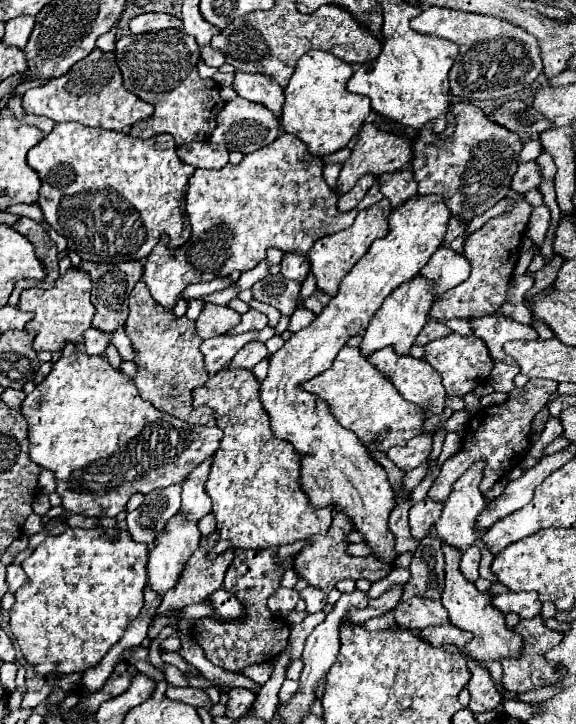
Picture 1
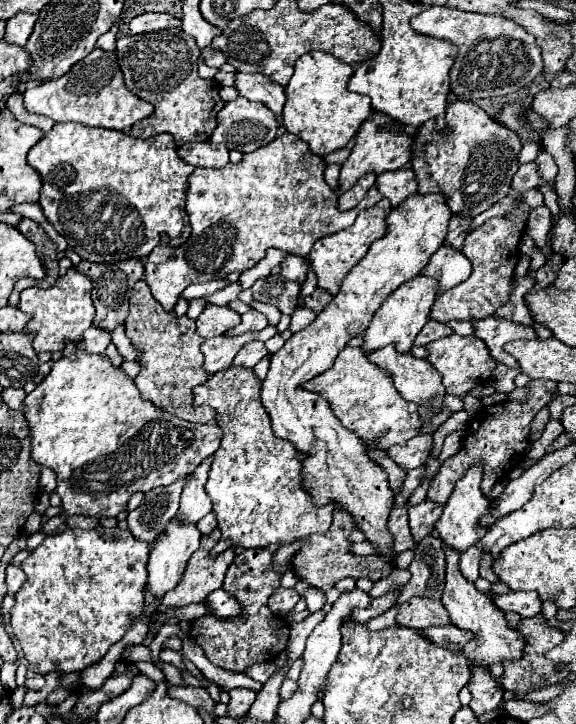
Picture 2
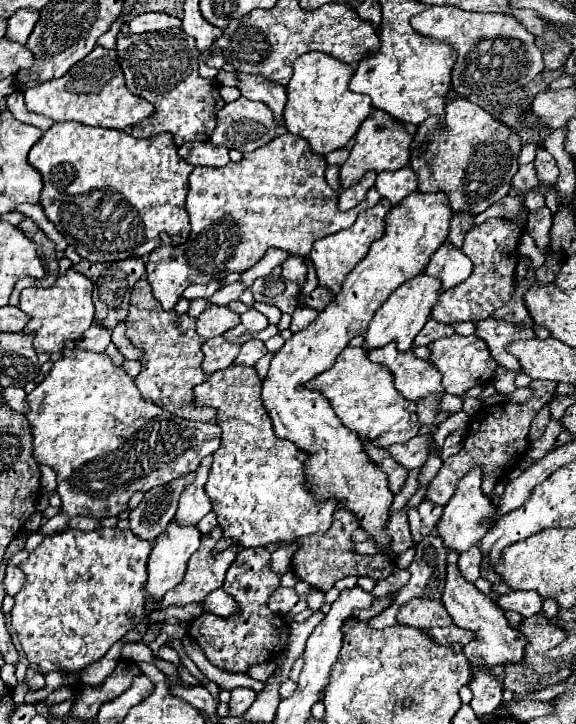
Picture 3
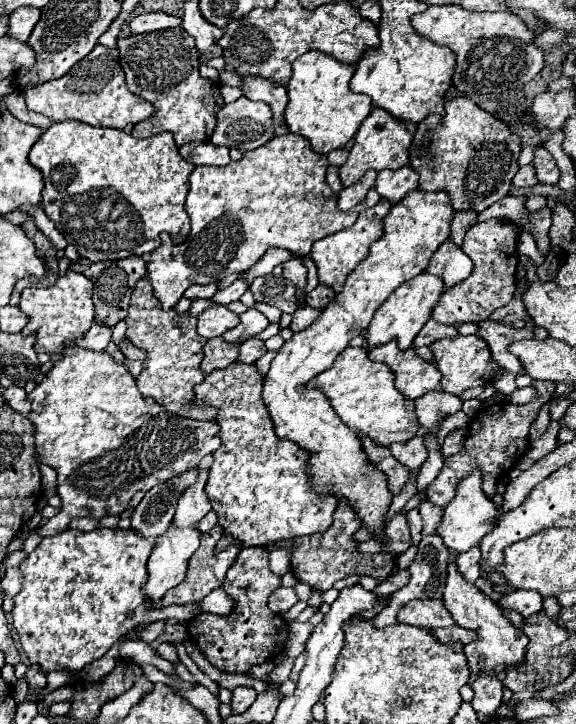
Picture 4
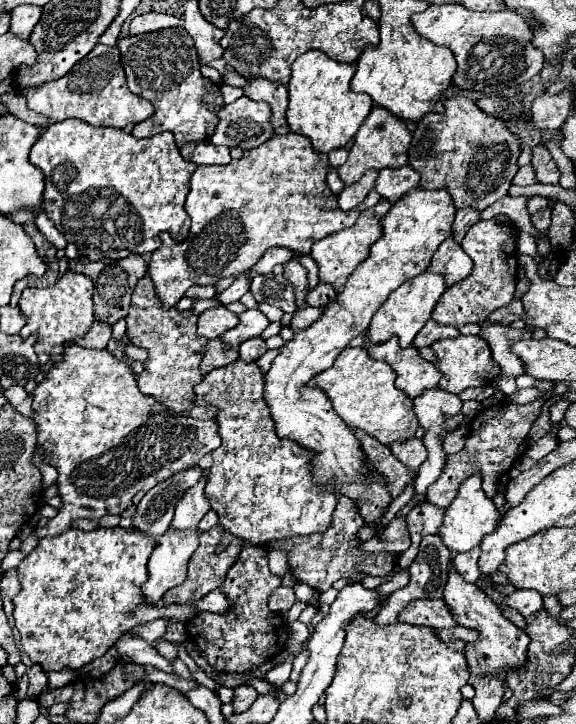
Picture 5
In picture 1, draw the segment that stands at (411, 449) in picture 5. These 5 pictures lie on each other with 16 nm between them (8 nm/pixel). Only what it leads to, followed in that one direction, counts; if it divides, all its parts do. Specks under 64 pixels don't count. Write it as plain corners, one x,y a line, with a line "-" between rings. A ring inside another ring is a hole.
420,434
412,440
408,440
406,446
396,446
388,450
388,458
402,470
412,470
424,464
430,456
432,450
432,436
430,434

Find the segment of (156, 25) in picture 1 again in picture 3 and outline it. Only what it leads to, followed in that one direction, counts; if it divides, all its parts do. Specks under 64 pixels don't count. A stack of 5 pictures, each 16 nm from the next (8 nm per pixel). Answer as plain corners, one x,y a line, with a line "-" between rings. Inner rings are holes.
152,12
152,14
140,14
136,16
128,26
130,26
130,32
132,34
138,34
138,32
154,32
154,30
166,30
166,28
172,28
172,26
180,26
182,22
170,14
158,14
158,12

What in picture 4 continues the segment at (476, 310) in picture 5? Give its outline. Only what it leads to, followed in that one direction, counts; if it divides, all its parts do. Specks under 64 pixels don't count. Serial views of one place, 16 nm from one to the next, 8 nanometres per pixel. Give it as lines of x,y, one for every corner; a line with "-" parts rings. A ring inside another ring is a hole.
486,220
486,222
478,222
474,224
462,242
462,250
472,258
474,262
474,270
472,274
448,288
438,304
432,310
432,318
436,322
442,324
450,324
450,326
460,326
466,322
474,322
480,324
484,322
496,308
506,306
516,292
516,268
518,268
518,248
516,248
516,240
518,240
520,228
512,222
502,222
502,220

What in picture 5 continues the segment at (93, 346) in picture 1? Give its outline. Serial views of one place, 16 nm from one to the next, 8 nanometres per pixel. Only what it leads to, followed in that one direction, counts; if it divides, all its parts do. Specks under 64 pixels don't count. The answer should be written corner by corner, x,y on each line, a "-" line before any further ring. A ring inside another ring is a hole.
96,320
90,328
90,332
86,336
82,336
80,340
76,340
80,346
86,348
106,348
108,340
112,336
112,326
110,324
100,324
100,320

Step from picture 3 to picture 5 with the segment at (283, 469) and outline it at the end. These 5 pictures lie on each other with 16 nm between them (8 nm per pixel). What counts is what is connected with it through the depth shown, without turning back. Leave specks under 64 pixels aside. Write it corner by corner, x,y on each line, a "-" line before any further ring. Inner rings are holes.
238,358
236,362
214,368
210,374
202,378
202,382
194,388
196,404
214,404
218,408
216,422
220,426
222,444
212,452
212,466
206,480
206,496
212,508
218,512
220,524
224,530
242,538
250,544
268,544
270,540
290,538
296,534
312,534
324,532
332,520
332,512
336,508
336,496
332,490
332,482
316,484
312,474
312,458
314,452
298,446
292,440
278,438
274,430
274,420
270,416
268,404
264,398
264,372
256,362
244,362

